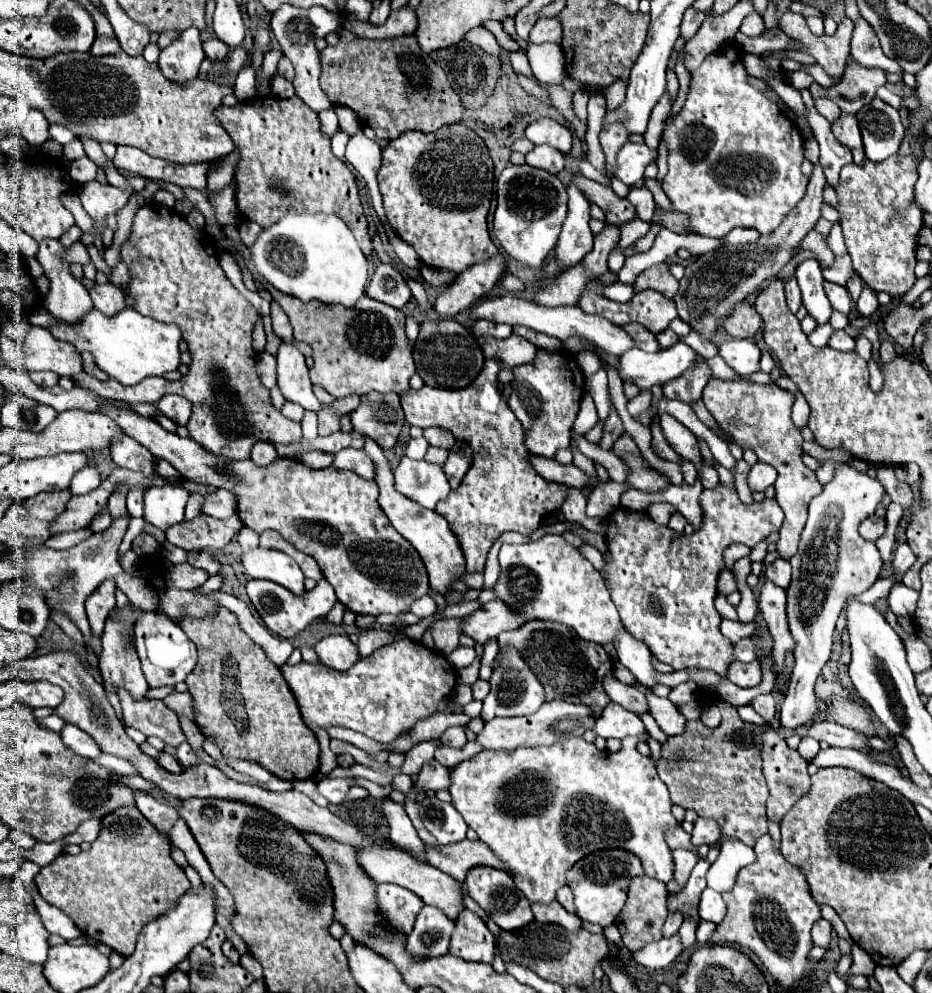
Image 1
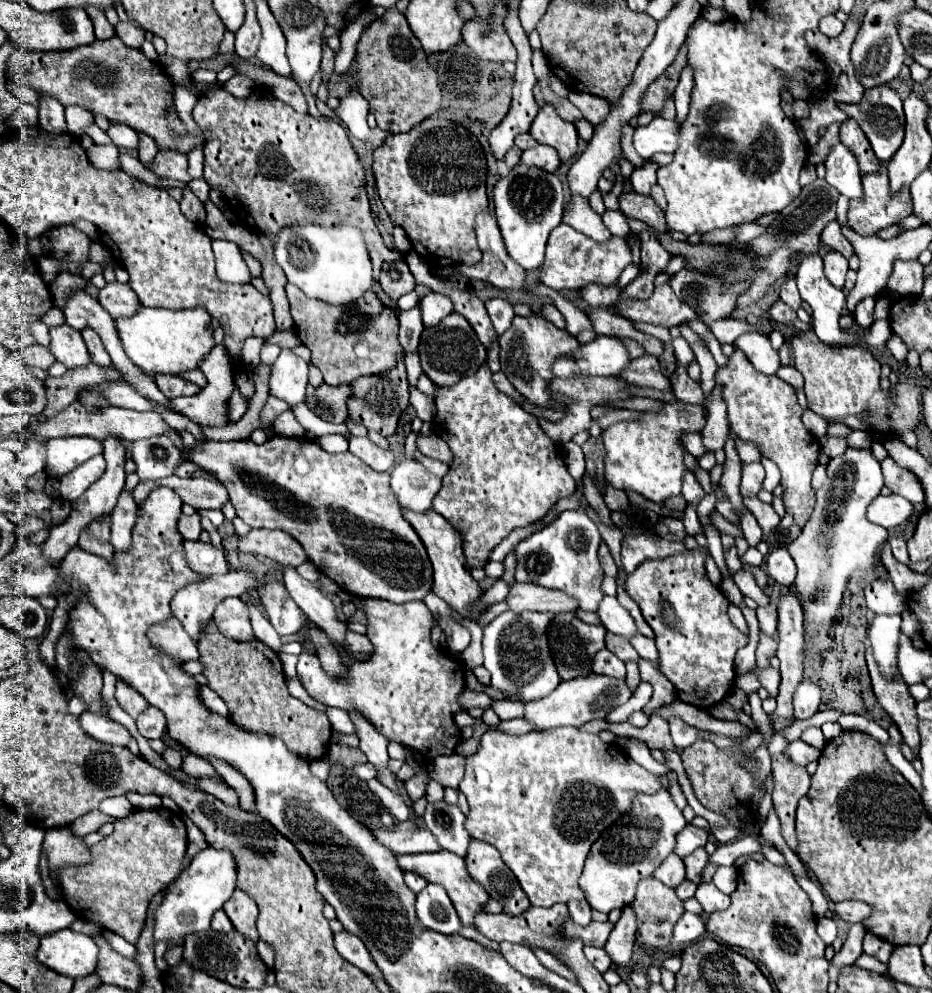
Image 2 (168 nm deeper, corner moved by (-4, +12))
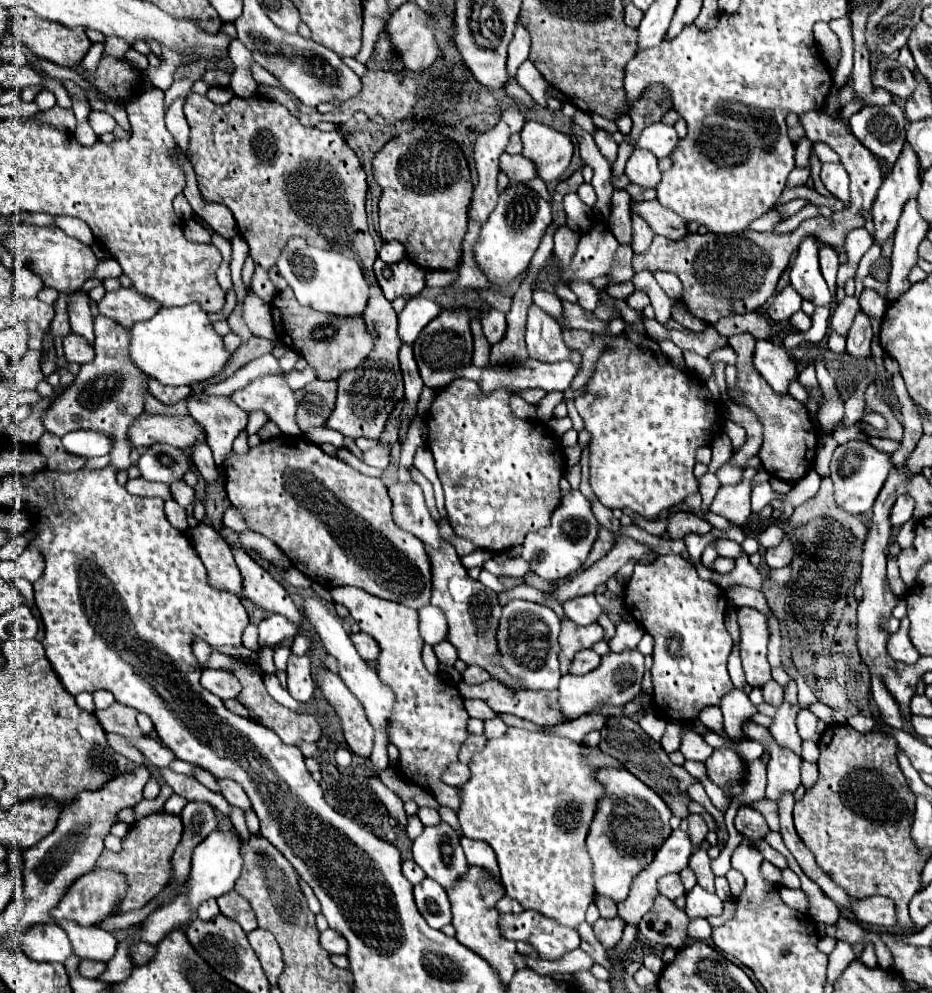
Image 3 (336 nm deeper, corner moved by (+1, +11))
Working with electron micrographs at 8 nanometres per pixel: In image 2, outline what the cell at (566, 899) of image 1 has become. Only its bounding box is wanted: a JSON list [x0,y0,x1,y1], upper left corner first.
[569,900,591,926]

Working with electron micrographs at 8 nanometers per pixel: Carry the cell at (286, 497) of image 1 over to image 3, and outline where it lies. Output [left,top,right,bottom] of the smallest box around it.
[224,435,430,609]

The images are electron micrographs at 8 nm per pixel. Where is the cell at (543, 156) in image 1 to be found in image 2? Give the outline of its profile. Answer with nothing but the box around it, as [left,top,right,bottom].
[521,146,559,172]

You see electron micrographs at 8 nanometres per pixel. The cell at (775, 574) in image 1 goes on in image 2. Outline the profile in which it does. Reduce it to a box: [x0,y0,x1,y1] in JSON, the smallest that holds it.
[765,546,797,586]

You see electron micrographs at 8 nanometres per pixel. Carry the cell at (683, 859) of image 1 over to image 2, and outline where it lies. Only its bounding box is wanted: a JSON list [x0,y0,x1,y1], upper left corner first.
[685,848,709,884]

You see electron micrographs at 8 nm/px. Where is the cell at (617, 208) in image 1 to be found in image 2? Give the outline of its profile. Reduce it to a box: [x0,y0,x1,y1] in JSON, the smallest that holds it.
[619,192,669,234]

